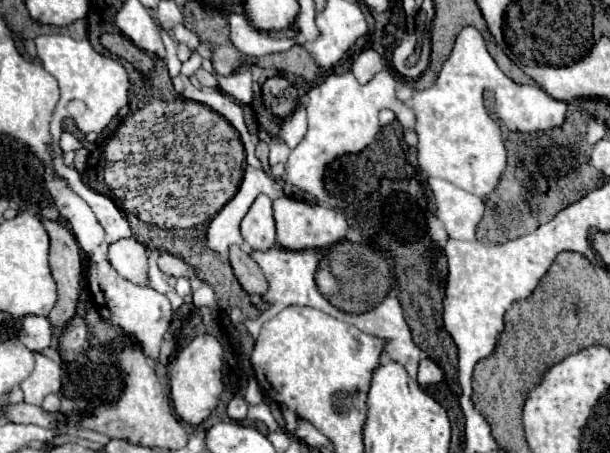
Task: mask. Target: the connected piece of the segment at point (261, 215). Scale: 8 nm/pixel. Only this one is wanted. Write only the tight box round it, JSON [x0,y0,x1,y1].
[240,194,276,252]

